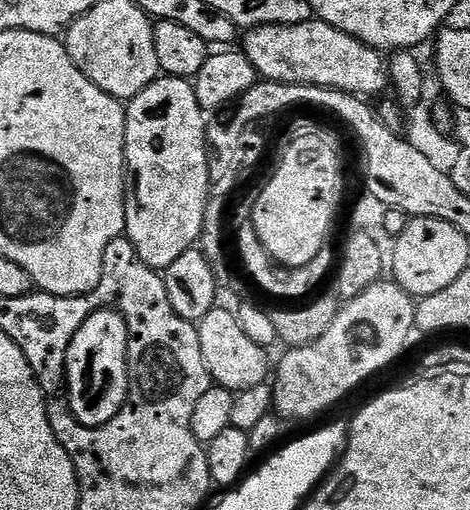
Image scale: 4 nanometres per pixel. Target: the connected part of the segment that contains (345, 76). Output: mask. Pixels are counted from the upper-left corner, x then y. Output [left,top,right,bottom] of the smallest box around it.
[243,18,387,98]

